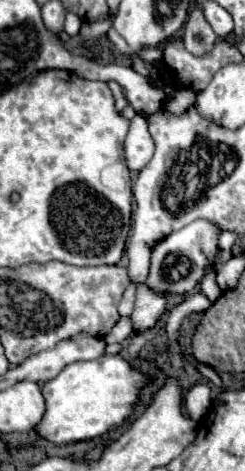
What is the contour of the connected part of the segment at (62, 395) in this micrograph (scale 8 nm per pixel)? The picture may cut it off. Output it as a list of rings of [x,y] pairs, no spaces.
[[[102,355],[92,361],[76,361],[66,365],[60,375],[42,389],[46,399],[46,415],[36,427],[38,435],[56,443],[78,443],[102,437],[126,423],[138,405],[138,395],[152,379],[134,367],[122,355]]]

